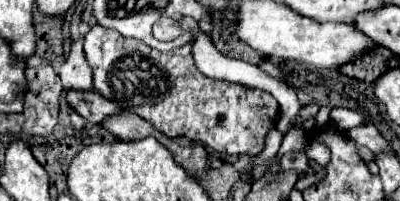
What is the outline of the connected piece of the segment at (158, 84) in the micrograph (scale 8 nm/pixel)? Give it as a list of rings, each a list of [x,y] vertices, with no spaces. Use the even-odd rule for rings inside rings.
[[[93,26],[85,34],[83,42],[85,58],[93,70],[93,90],[99,92],[101,96],[129,96],[129,108],[131,112],[143,116],[155,128],[163,130],[167,136],[185,136],[193,142],[201,142],[217,152],[223,154],[247,154],[247,156],[257,156],[263,150],[265,136],[267,132],[277,124],[279,120],[279,104],[277,100],[263,90],[245,90],[241,84],[233,82],[223,82],[223,80],[213,80],[203,76],[191,56],[191,42],[171,50],[171,52],[159,52],[151,50],[147,44],[131,38],[119,36],[119,32],[103,28],[103,26]]]

